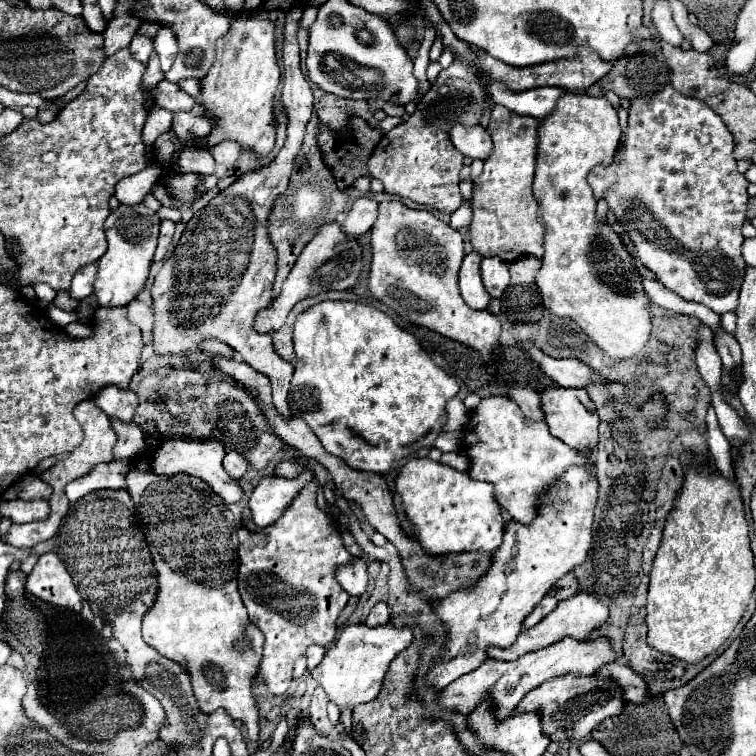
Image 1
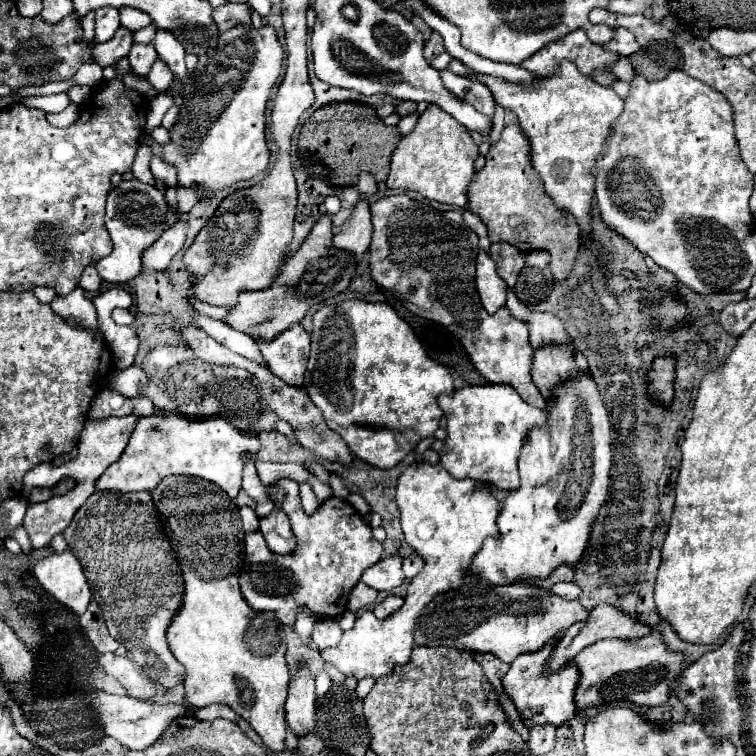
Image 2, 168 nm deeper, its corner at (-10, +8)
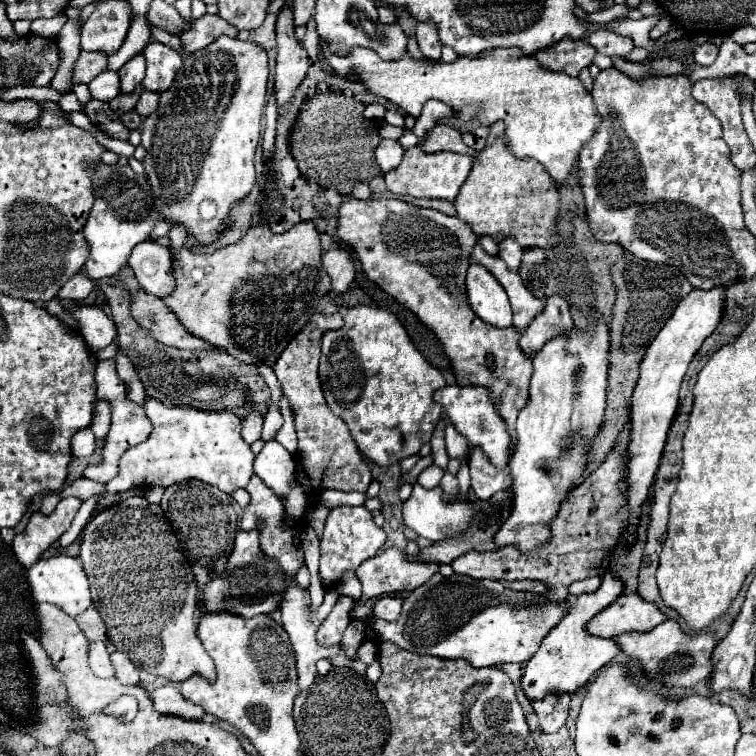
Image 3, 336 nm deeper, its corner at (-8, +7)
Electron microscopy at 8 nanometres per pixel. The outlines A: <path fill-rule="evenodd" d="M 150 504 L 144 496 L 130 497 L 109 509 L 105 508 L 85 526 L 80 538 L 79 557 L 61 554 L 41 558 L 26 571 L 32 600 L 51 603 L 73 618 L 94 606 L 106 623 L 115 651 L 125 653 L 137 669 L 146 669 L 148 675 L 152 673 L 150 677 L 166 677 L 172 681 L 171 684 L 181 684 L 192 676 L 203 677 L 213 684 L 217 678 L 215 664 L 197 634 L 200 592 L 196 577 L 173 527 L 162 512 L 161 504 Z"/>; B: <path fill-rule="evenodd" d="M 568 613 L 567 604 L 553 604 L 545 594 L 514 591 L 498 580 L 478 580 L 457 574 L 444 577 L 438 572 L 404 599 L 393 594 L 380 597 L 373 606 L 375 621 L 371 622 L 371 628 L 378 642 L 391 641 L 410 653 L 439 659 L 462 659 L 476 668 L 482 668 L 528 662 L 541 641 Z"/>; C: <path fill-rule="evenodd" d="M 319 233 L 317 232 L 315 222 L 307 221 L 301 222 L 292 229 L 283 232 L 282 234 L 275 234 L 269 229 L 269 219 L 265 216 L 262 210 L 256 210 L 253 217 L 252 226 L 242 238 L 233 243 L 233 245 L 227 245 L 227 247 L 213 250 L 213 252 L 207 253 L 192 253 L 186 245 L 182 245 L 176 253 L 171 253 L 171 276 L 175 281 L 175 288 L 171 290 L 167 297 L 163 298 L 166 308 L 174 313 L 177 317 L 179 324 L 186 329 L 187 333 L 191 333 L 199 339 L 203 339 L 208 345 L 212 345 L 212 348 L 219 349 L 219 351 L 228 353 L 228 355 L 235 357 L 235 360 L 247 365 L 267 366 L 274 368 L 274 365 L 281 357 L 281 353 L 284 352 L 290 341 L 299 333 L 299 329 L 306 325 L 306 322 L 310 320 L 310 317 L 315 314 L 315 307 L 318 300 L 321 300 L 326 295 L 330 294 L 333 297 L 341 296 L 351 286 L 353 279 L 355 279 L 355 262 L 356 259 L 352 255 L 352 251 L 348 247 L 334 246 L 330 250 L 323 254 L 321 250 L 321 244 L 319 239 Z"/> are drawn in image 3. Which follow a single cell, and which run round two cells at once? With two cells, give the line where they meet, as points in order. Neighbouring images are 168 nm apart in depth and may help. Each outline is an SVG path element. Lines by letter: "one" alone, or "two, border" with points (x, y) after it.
A: two, border (79, 557), (83, 571), (87, 576), (93, 605)
B: two, border (403, 599), (400, 612), (395, 621), (386, 621), (381, 618), (375, 619)
C: two, border (323, 254), (320, 257), (320, 262), (322, 270), (329, 278), (329, 293)

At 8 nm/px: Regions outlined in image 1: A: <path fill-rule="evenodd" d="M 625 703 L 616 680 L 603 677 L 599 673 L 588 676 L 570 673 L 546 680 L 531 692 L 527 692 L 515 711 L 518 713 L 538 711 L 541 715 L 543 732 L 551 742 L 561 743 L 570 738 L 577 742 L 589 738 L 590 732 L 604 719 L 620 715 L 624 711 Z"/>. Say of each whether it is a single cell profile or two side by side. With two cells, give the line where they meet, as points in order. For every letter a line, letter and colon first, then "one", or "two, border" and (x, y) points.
A: one

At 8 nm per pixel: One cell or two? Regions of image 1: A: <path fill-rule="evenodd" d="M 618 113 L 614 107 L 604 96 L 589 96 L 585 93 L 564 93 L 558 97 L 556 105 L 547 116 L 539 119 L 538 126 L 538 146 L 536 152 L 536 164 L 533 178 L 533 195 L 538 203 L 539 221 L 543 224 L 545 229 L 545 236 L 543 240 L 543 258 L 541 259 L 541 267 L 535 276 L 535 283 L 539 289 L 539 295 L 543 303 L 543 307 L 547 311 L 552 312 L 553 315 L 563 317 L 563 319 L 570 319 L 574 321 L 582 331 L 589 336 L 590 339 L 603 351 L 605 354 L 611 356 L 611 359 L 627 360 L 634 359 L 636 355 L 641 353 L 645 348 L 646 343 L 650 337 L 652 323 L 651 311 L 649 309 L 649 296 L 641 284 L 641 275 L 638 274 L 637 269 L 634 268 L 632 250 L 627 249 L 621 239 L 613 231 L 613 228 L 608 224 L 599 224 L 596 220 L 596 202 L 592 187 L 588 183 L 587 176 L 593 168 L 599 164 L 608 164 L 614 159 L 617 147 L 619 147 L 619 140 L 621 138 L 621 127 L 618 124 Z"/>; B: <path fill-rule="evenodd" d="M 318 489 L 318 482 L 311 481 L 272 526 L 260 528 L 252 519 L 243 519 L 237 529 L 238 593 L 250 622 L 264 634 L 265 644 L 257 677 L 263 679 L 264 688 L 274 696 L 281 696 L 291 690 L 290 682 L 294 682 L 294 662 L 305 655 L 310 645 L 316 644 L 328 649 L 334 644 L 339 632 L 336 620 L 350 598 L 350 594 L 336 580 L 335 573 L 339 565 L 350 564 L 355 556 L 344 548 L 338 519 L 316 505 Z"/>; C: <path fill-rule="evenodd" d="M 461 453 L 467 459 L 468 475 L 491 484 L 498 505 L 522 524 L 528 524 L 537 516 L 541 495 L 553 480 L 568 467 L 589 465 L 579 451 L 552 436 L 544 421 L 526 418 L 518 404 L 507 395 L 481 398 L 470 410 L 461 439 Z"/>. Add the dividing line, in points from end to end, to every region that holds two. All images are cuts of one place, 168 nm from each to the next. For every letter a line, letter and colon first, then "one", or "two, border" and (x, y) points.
A: one
B: one
C: one

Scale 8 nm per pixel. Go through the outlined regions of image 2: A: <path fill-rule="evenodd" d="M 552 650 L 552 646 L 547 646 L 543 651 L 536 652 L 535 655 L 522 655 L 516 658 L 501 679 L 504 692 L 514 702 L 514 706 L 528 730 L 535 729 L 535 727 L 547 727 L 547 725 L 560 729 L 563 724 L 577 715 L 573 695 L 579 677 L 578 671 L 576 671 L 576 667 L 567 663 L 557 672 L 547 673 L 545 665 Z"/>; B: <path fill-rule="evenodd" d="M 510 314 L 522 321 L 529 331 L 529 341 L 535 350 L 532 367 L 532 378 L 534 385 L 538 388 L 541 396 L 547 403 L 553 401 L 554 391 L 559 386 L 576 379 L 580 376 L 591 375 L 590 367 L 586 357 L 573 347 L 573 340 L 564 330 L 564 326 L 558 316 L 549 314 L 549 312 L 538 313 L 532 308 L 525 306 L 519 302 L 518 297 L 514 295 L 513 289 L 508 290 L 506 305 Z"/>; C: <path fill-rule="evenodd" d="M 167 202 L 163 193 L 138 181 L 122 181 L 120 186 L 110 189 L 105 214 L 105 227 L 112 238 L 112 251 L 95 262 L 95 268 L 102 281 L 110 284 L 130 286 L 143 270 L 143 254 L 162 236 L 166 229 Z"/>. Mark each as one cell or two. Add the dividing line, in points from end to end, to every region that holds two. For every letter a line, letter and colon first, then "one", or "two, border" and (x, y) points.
A: one
B: two, border (572, 347), (545, 346), (535, 351)
C: one

